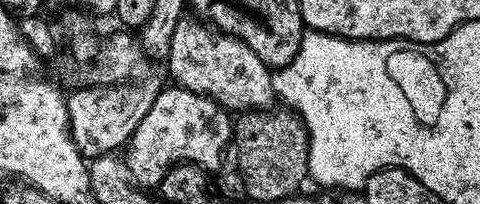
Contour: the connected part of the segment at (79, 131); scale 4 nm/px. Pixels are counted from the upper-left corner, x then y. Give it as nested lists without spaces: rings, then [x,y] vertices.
[[[153,79],[123,82],[118,86],[79,86],[72,96],[66,97],[71,137],[84,157],[105,156],[126,145],[137,130],[141,118],[149,114],[149,106],[153,106],[159,97],[161,84]]]

